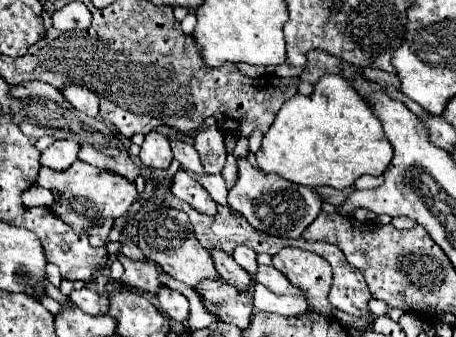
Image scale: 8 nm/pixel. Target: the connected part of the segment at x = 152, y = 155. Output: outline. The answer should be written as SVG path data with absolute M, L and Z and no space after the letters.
M157 131L145 135L145 143L141 145L139 157L141 157L141 163L145 167L151 167L151 169L169 169L171 159L173 159L169 139L163 133L157 133Z

